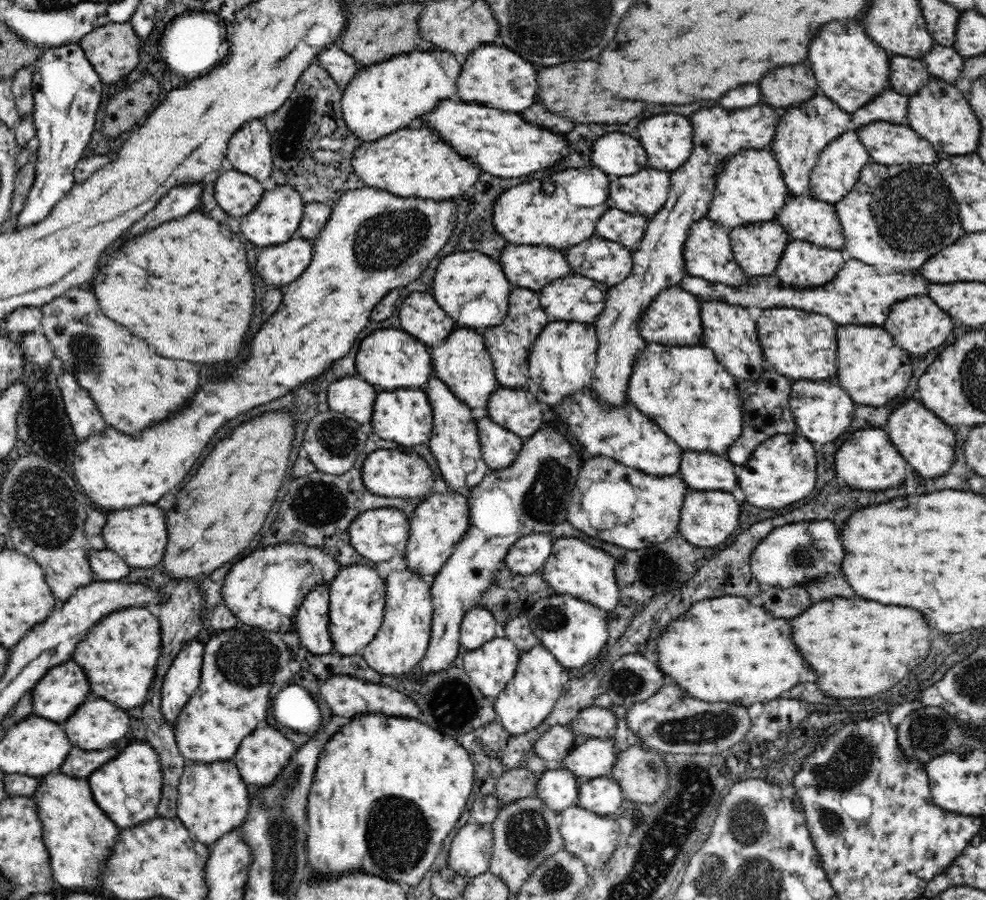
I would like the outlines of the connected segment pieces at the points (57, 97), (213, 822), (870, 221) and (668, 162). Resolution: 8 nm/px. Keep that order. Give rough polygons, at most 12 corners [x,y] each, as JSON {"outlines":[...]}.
{"outlines":[[[79,43],[32,71],[36,174],[18,228],[75,185],[104,85]],[[230,761],[189,762],[177,817],[211,845],[240,827],[250,790]],[[866,164],[844,255],[918,270],[966,234],[935,165]],[[690,116],[644,120],[648,167],[671,173],[692,152]]]}

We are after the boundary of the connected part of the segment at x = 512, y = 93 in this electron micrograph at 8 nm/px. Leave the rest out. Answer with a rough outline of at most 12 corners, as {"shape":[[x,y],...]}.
{"shape":[[502,44],[476,48],[458,76],[464,102],[534,104],[538,74]]}

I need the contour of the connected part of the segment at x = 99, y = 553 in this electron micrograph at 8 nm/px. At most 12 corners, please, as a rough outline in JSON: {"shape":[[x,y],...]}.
{"shape":[[91,549],[88,559],[97,580],[120,581],[132,570],[108,549]]}

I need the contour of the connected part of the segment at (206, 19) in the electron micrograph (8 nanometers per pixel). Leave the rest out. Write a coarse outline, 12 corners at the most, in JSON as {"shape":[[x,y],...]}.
{"shape":[[184,12],[164,30],[164,62],[186,80],[226,55],[227,25]]}

